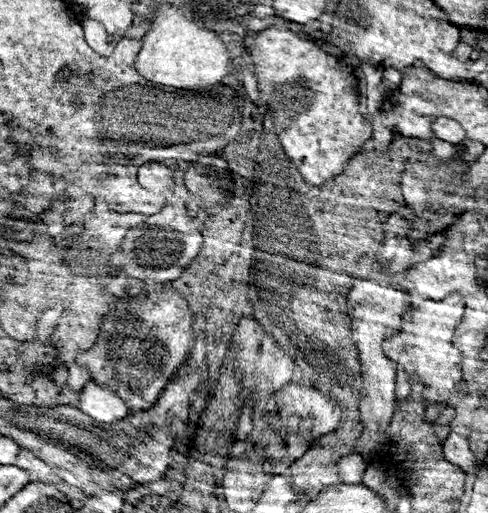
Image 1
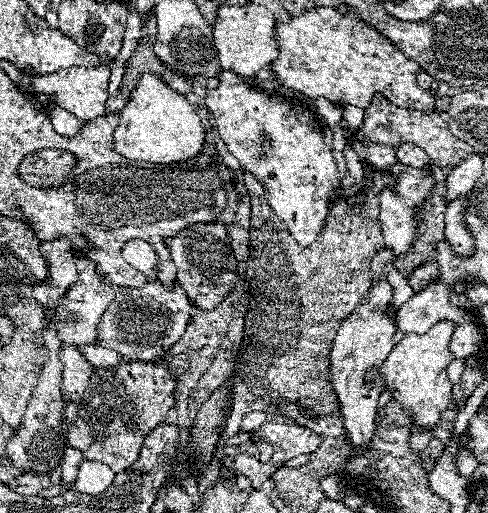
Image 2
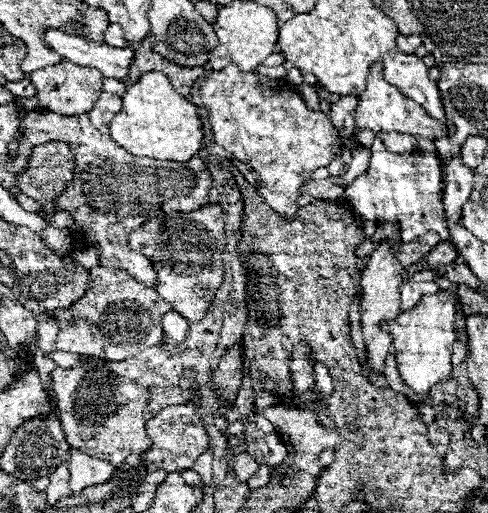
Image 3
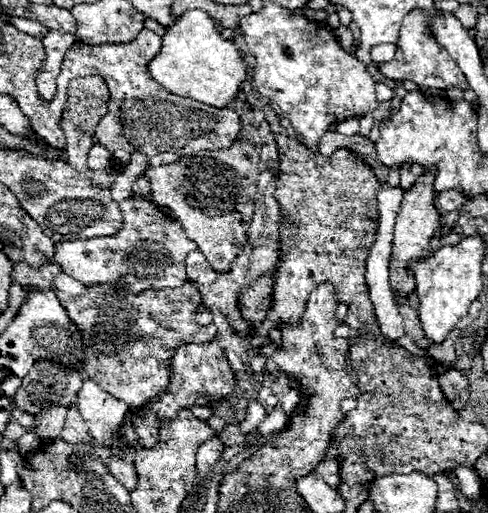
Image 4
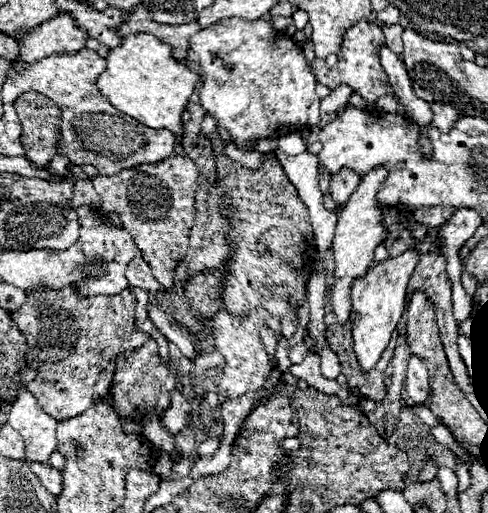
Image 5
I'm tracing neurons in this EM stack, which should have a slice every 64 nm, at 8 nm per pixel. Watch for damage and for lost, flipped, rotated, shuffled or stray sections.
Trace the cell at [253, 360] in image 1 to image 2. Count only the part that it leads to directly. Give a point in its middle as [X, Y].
[253, 421]

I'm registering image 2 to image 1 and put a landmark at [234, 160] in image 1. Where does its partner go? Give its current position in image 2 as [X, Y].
[225, 233]

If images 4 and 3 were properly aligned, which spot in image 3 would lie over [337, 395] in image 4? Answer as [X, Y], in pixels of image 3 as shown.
[322, 447]

